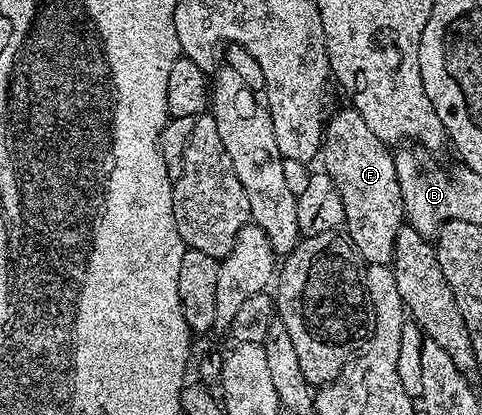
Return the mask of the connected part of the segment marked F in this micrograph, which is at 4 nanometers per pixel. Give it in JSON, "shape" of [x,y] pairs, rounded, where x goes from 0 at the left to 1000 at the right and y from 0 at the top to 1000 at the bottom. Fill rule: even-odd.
{"shape":[[[730,263],[680,280],[670,306],[670,412],[683,422],[710,477],[714,554],[759,636],[813,636],[820,571],[836,545],[840,496],[824,443],[817,366],[770,320],[761,292]]]}

